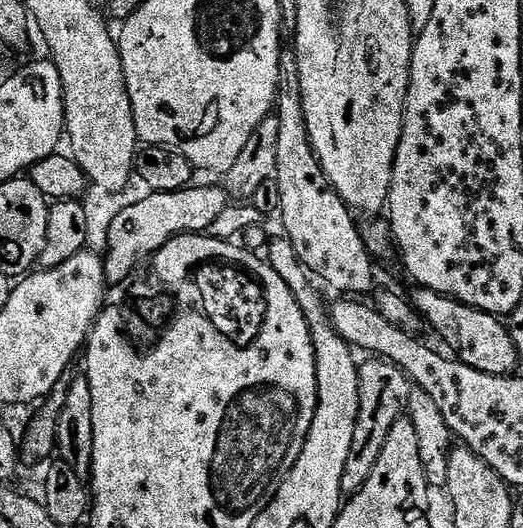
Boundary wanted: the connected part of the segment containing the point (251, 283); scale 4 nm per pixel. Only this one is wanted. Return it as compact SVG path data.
M219 257L201 262L193 271L190 283L194 296L198 297L200 310L207 316L226 342L234 349L241 349L245 339L251 339L251 349L264 338L268 323L259 323L263 315L271 315L271 289L265 283L264 277L247 262L236 258Z

